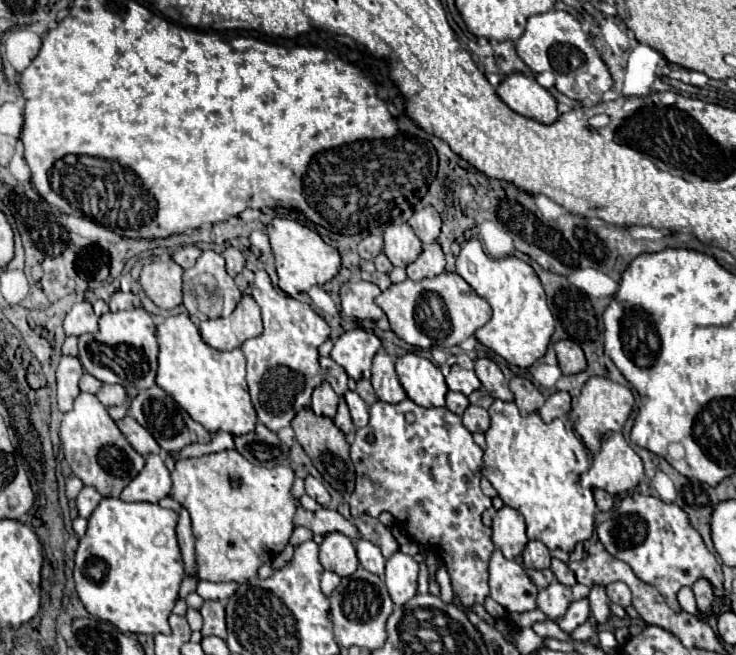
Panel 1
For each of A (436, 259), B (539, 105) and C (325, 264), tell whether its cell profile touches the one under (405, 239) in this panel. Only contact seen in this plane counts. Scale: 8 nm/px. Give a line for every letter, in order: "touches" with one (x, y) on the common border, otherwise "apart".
A: touches (415, 259)
B: apart
C: apart

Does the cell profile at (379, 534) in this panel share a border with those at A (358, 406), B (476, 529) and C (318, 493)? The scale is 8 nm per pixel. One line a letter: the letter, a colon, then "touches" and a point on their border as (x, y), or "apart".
A: apart
B: touches (365, 514)
C: apart

